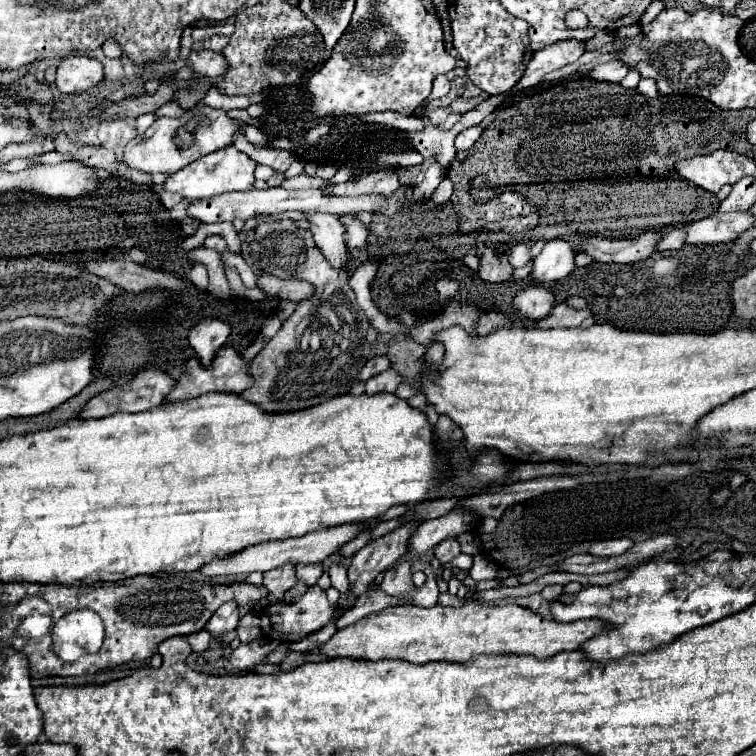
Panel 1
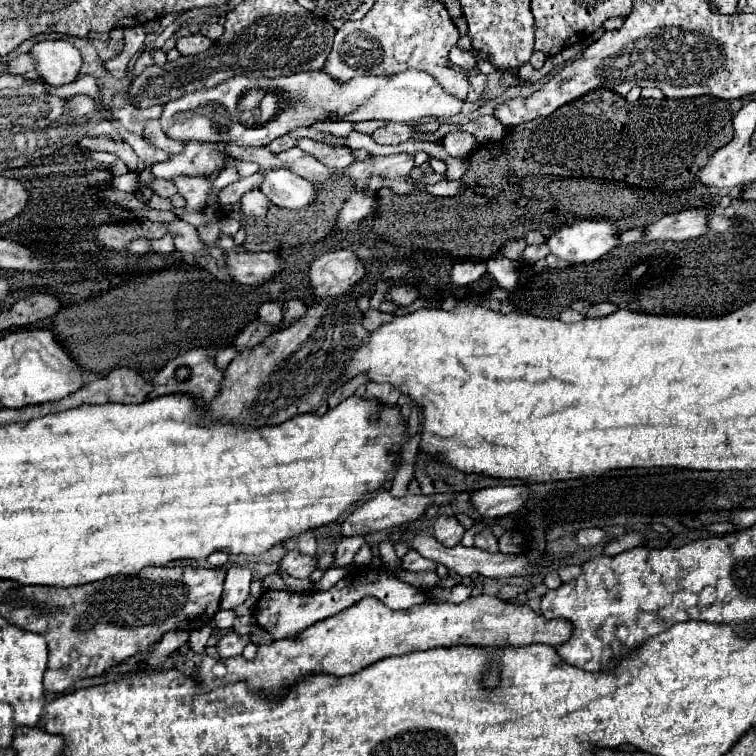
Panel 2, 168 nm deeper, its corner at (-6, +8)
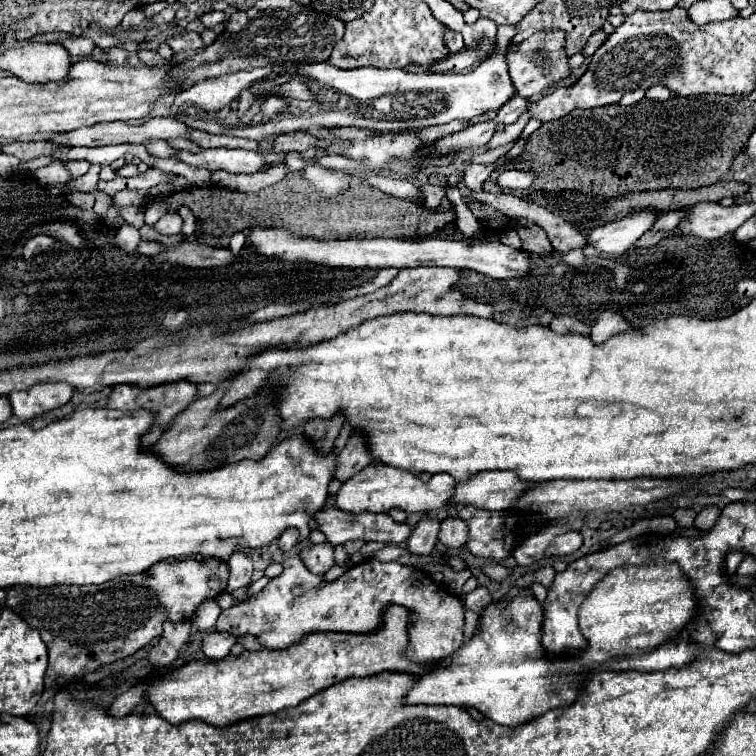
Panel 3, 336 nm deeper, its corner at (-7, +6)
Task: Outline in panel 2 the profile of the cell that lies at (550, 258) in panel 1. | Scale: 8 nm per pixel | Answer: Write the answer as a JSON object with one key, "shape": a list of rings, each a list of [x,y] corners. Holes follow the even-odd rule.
{"shape":[[[586,220],[574,226],[558,228],[546,240],[550,254],[570,264],[594,262],[618,244],[616,228],[604,220]]]}

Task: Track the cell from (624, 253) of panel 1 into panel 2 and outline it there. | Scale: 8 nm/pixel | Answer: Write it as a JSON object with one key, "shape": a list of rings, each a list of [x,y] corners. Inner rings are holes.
{"shape":[[[686,210],[678,214],[664,216],[654,224],[646,226],[642,232],[642,242],[658,242],[658,240],[692,240],[706,234],[706,212],[704,210]]]}

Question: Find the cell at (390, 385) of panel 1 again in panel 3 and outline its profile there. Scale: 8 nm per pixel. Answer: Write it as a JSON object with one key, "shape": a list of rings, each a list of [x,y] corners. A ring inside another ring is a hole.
{"shape":[[[351,434],[347,446],[337,456],[337,466],[335,466],[333,476],[335,480],[345,482],[353,474],[361,472],[369,462],[371,462],[371,454],[367,450],[365,438],[361,434]]]}

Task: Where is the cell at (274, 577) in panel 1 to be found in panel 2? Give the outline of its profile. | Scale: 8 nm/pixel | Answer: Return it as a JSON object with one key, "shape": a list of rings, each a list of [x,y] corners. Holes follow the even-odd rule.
{"shape":[[[288,552],[280,562],[280,570],[292,578],[306,578],[316,570],[316,558],[300,552]]]}

